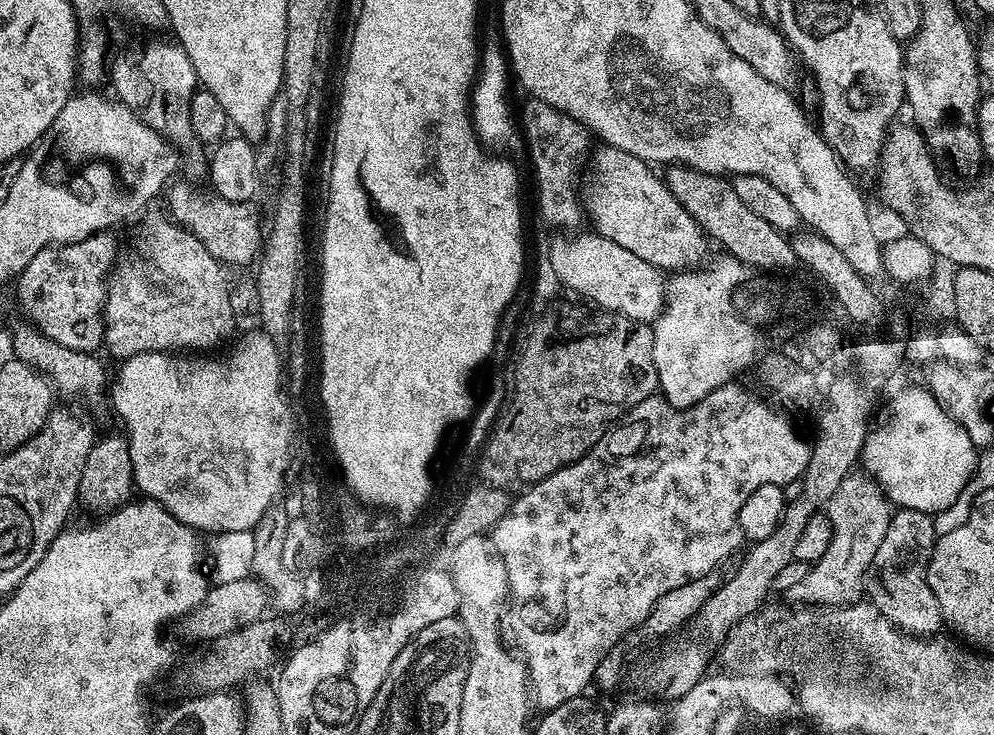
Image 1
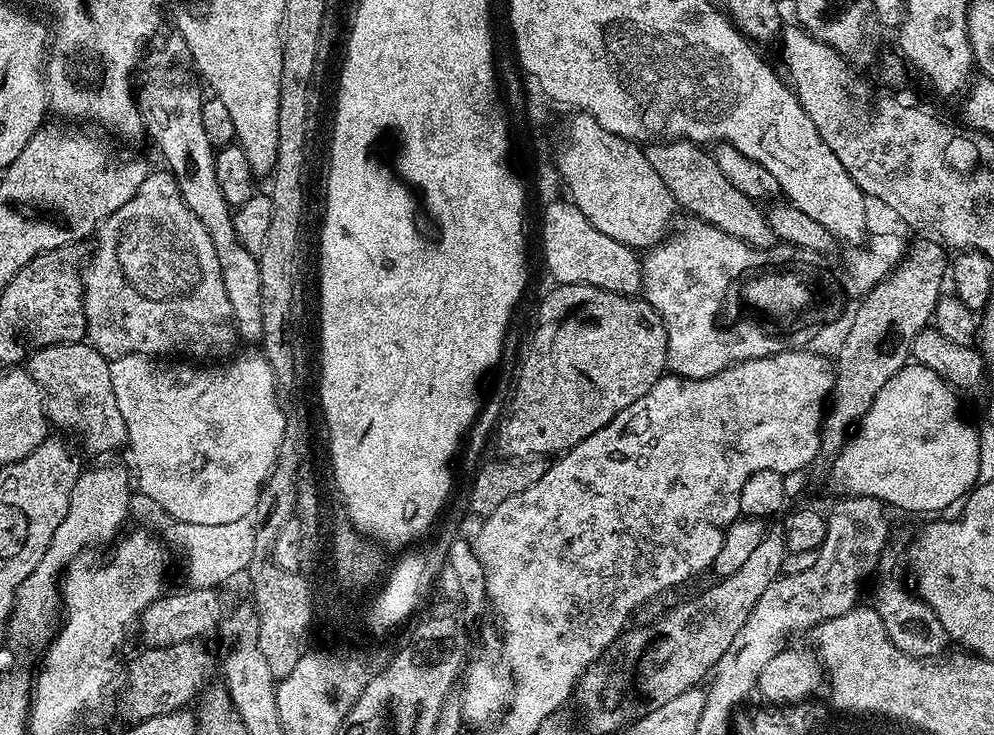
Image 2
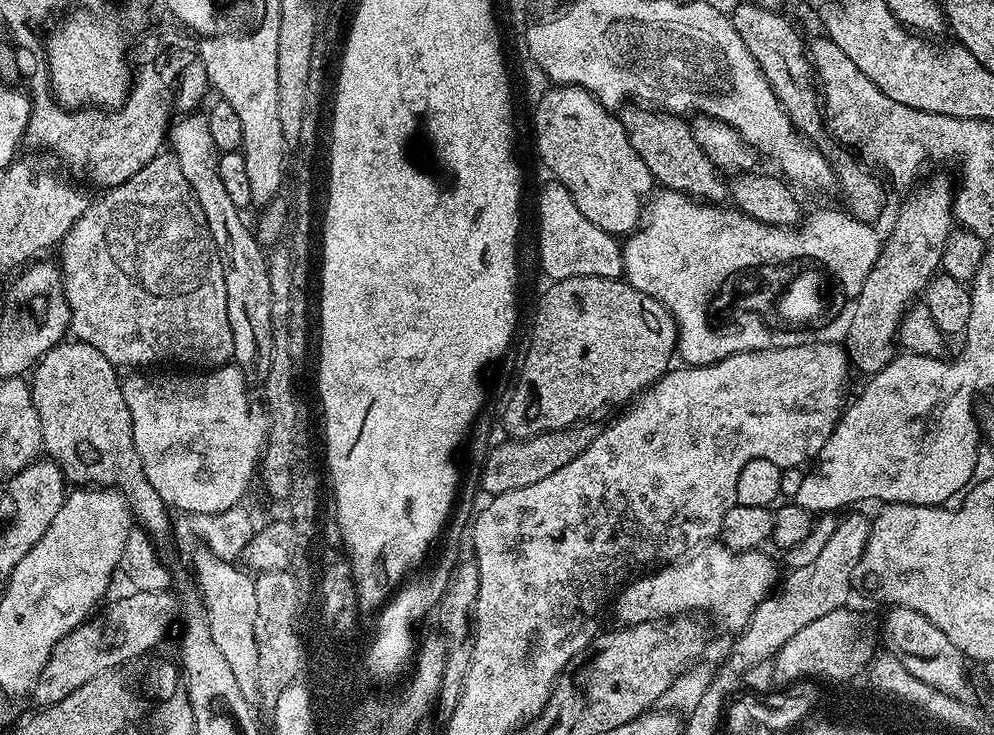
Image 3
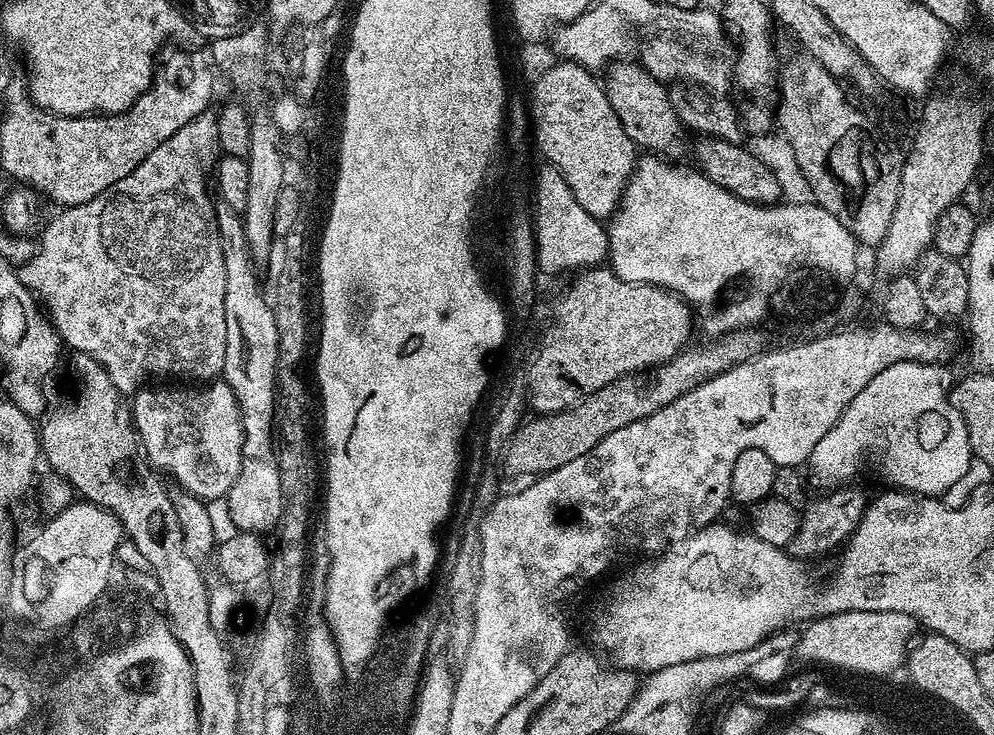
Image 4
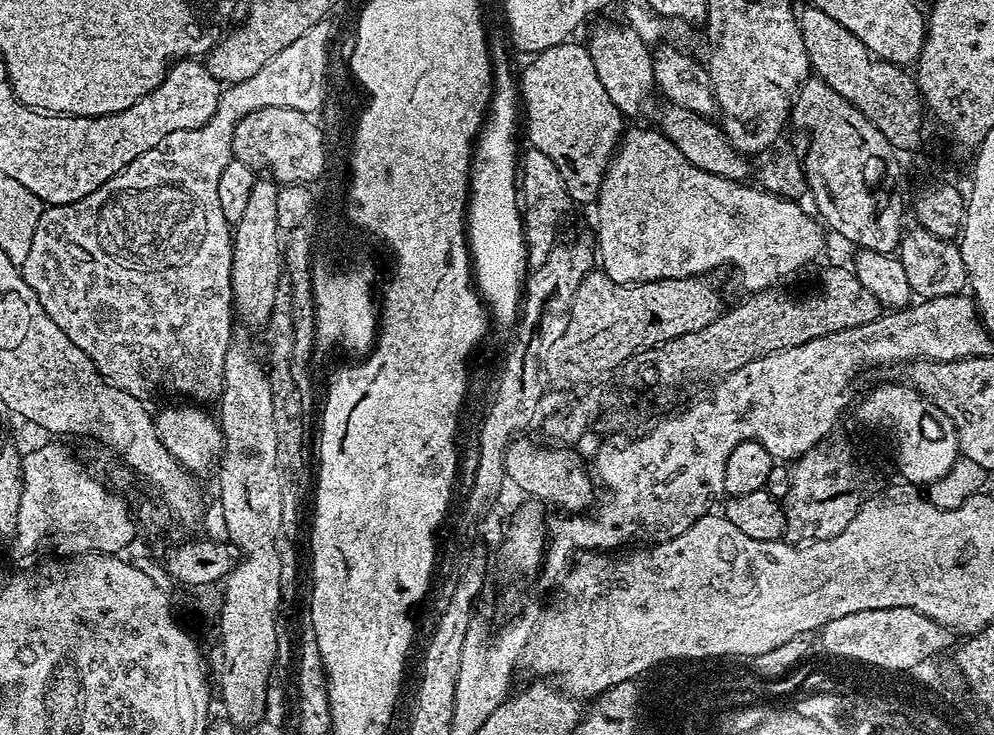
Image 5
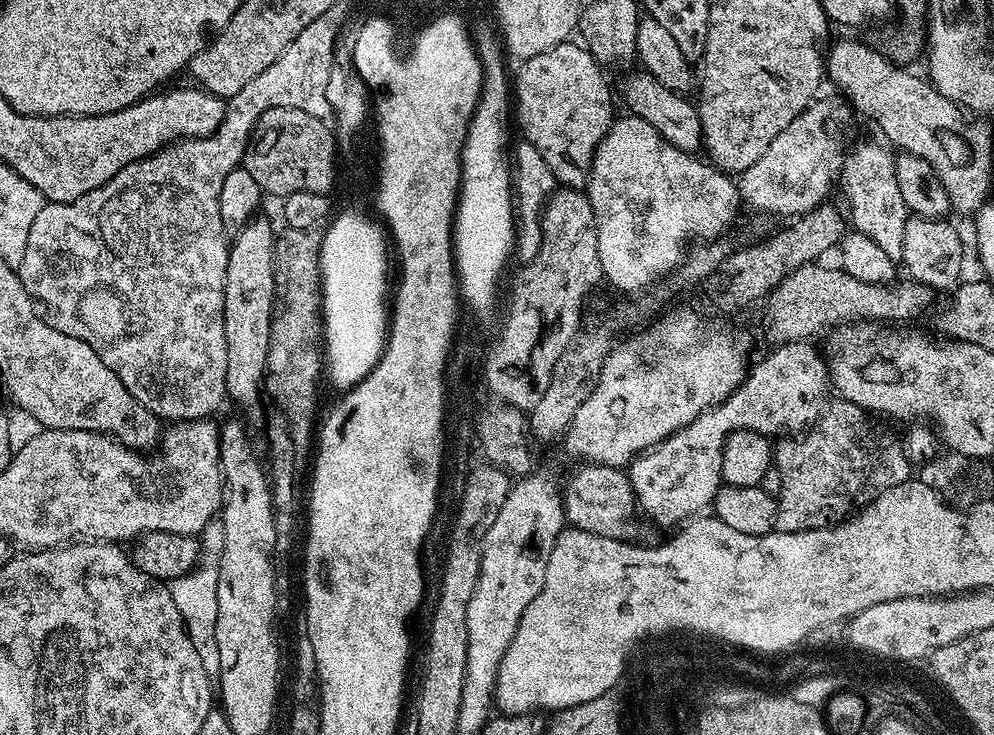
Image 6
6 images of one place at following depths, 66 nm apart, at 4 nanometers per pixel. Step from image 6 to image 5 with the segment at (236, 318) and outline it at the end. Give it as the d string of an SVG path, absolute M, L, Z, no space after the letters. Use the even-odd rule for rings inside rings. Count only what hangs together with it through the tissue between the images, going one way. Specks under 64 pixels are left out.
M258 178L242 218L232 234L232 302L235 315L247 329L269 327L274 298L282 282L282 233L278 226L280 188L271 178Z

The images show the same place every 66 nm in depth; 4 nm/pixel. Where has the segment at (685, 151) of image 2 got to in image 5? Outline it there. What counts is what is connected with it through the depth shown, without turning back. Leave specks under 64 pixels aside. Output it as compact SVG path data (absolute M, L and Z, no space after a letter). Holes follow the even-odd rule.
M621 22L621 24L600 24L592 32L592 37L586 40L586 47L590 58L594 62L594 70L598 70L598 78L602 81L602 86L606 90L606 94L610 94L610 102L614 102L614 106L618 106L618 110L626 118L632 118L632 116L640 116L648 107L652 104L652 92L654 96L654 89L656 88L656 79L654 78L654 66L652 65L653 53L650 51L649 45L645 44L644 39L642 39L634 29L631 28L627 23Z

